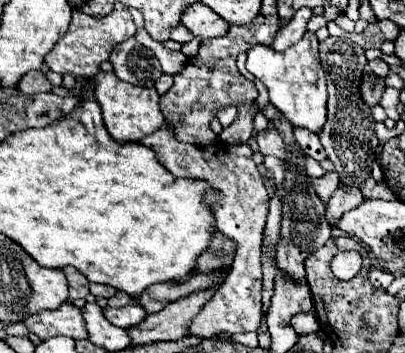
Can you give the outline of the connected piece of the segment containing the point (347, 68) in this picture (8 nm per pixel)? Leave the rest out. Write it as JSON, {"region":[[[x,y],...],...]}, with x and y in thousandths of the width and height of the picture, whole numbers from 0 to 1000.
{"region":[[[812,102],[807,113],[788,119],[788,170],[807,210],[807,255],[812,255],[807,346],[788,374],[788,397],[837,493],[837,533],[817,550],[817,567],[807,578],[807,629],[822,646],[822,629],[832,629],[842,606],[872,595],[881,578],[901,567],[891,550],[891,521],[916,499],[916,465],[936,419],[936,397],[921,368],[926,340],[916,329],[916,312],[901,300],[901,289],[891,289],[886,266],[896,187],[906,176],[901,142],[891,142],[891,130],[867,130],[842,108]]]}

